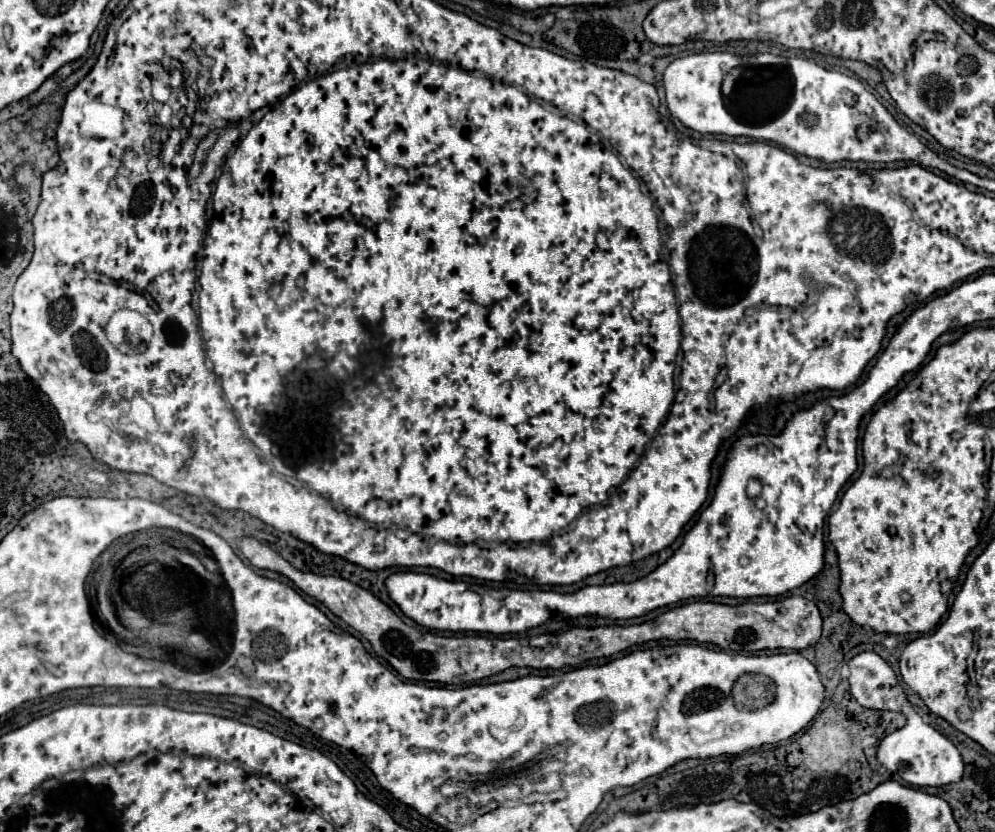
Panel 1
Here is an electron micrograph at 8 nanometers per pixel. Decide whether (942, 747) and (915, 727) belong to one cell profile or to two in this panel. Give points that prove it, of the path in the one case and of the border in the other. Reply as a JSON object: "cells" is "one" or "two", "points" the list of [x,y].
{"cells":"one","points":[[927,738]]}

